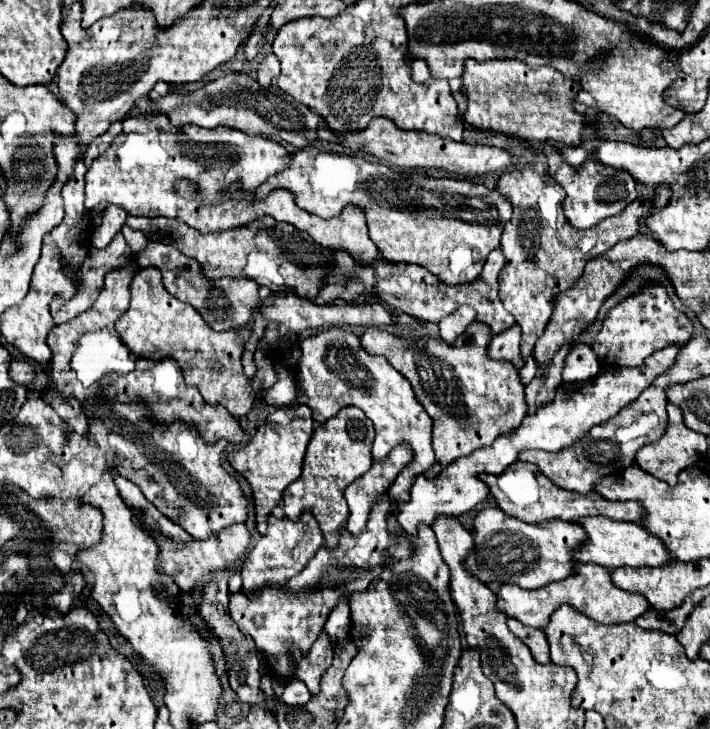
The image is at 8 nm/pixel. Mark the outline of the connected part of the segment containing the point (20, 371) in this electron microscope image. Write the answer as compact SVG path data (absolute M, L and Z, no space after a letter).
M13 359L11 365L9 365L9 377L19 385L29 387L33 383L33 379L35 379L35 369L25 359Z

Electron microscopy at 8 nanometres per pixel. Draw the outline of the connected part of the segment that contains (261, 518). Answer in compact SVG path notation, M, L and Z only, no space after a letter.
M279 407L267 417L267 421L257 429L255 437L241 449L227 453L231 467L241 473L251 489L255 499L255 529L263 535L267 531L267 517L271 509L281 501L281 495L289 483L301 475L305 449L313 435L313 417L309 407Z

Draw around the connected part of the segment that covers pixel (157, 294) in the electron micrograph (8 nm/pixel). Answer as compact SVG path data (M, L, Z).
M155 267L141 269L133 277L131 287L131 305L127 313L115 323L117 333L127 343L127 347L137 357L173 357L185 377L185 383L195 385L203 399L211 405L223 405L231 415L243 417L251 407L255 405L255 393L263 385L265 389L275 383L273 373L273 361L269 355L257 355L259 373L253 383L249 383L241 371L241 353L243 345L249 339L249 331L227 331L227 333L215 333L209 329L201 315L193 311L187 303L181 303L177 297L169 295L161 283L161 271Z

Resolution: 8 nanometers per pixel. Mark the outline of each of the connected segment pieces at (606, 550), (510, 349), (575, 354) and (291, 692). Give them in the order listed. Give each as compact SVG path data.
M585 517L577 519L577 525L583 527L587 533L587 541L573 551L573 559L579 563L597 563L607 569L615 569L621 565L627 567L661 567L667 561L671 561L669 551L665 551L665 545L661 539L653 539L643 527L637 523L625 523L625 521L611 521L607 517Z
M515 323L513 327L505 329L501 335L495 335L489 347L489 355L493 359L509 359L517 369L525 365L521 353L519 353L519 339L521 339L521 327Z
M577 343L569 355L565 357L565 365L563 365L563 381L571 383L571 381L585 381L591 379L599 373L599 359L595 355L595 351L591 349L591 345L587 343Z
M301 681L287 683L285 689L283 689L283 695L281 695L281 701L283 701L287 707L307 705L309 699L311 699L311 693L309 693L309 689L305 687L305 683L301 683Z

